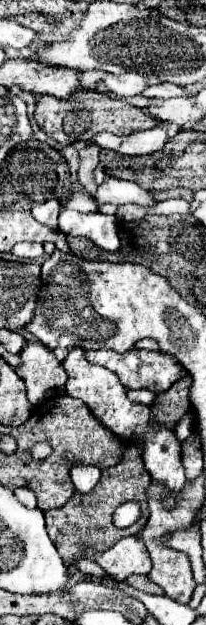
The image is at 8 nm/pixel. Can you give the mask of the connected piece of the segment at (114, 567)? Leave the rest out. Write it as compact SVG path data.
M126 536L118 540L110 550L96 552L96 550L84 550L84 554L92 560L96 560L114 580L122 582L130 574L148 574L150 572L150 556L148 548L144 546L142 538Z

